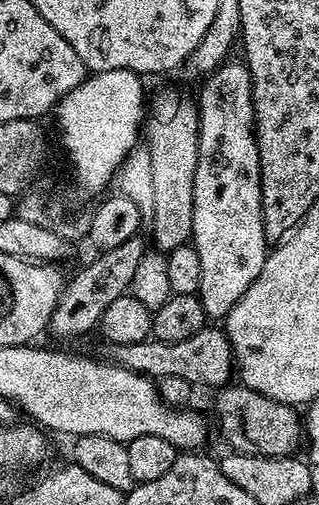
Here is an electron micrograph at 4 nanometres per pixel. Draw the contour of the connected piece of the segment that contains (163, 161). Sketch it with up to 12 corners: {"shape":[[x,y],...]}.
{"shape":[[149,102],[144,141],[159,250],[193,238],[198,106]]}

